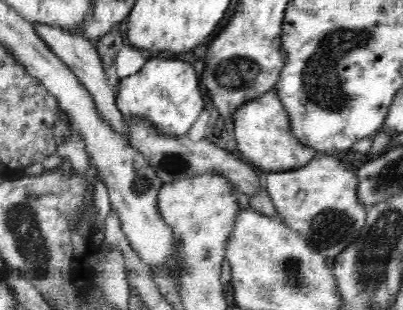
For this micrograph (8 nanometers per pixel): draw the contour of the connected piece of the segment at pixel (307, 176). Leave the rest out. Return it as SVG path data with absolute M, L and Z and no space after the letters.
M320 153L302 167L288 171L269 171L266 177L266 189L280 220L297 231L312 249L320 252L329 260L340 255L350 243L354 243L364 227L368 208L359 201L357 164L352 166L338 155Z

